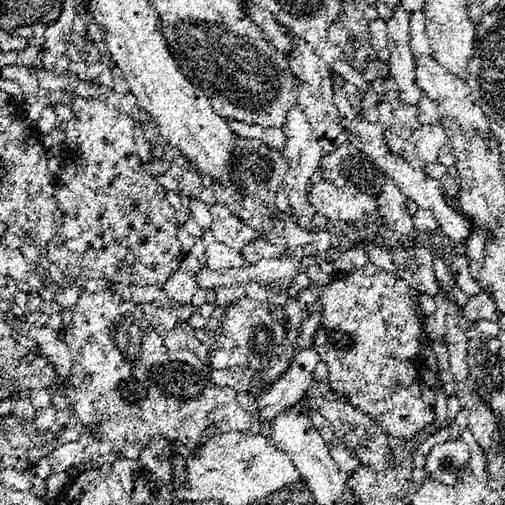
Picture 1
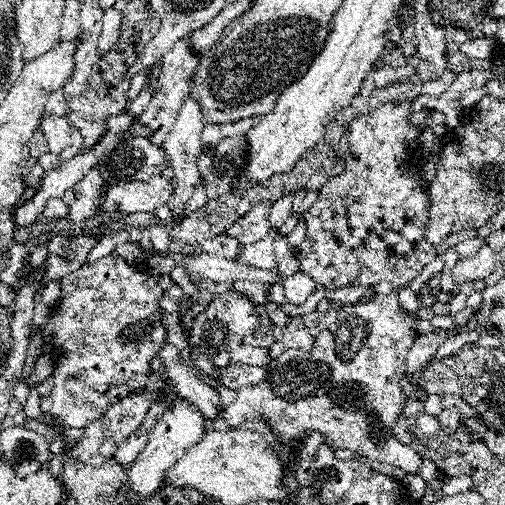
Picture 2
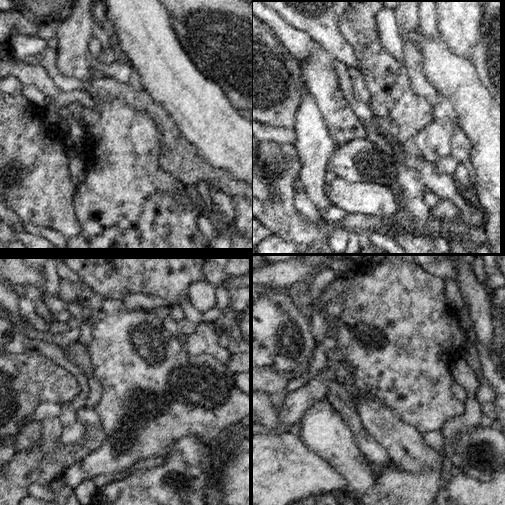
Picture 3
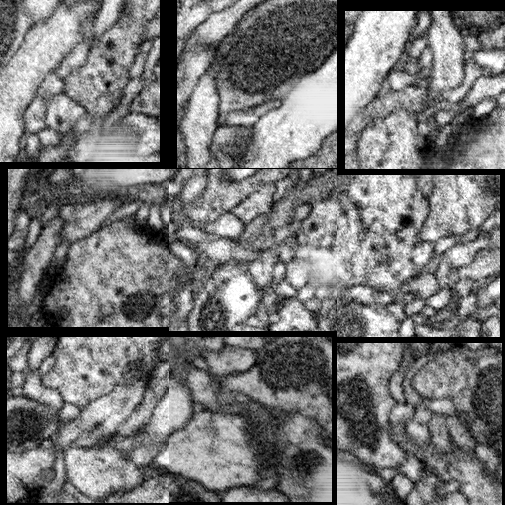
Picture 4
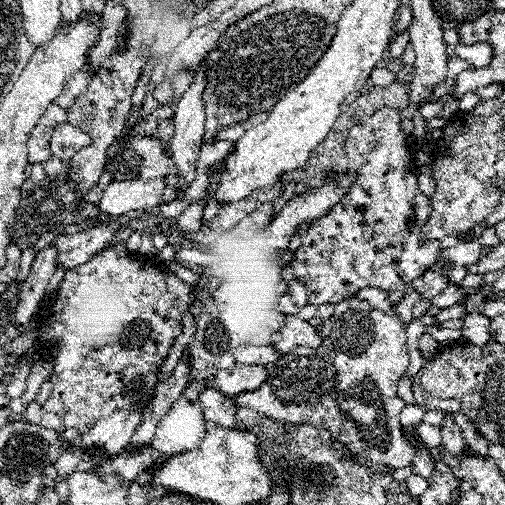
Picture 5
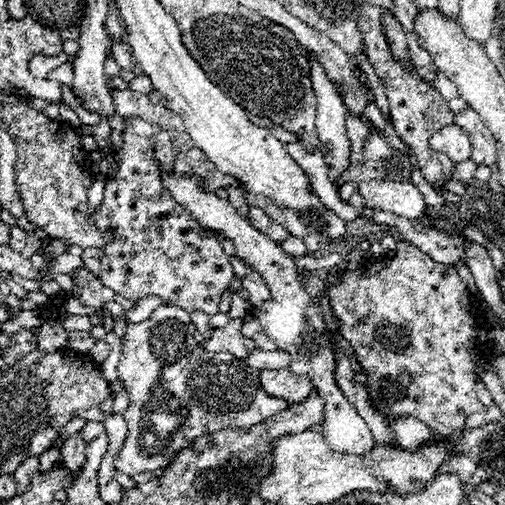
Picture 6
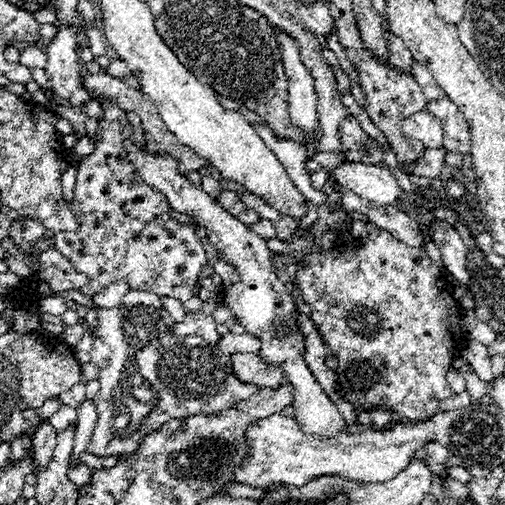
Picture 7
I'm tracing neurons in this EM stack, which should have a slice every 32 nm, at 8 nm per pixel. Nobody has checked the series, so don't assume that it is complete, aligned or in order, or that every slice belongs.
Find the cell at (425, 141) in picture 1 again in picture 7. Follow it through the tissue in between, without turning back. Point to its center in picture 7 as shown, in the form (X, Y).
(423, 126)

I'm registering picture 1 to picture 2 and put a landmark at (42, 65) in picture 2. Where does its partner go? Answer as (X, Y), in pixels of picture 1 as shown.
(445, 76)

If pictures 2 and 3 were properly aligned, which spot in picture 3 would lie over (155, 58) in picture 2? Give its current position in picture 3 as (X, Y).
(343, 60)

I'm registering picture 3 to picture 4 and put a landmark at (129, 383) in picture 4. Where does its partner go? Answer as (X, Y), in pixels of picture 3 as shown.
(375, 407)

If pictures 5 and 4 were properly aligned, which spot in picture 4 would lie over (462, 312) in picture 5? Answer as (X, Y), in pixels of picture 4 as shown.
(455, 315)

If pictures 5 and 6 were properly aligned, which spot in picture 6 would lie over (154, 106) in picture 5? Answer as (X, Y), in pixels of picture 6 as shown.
(366, 109)

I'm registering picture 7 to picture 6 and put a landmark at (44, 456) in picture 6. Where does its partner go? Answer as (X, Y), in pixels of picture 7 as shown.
(15, 440)

